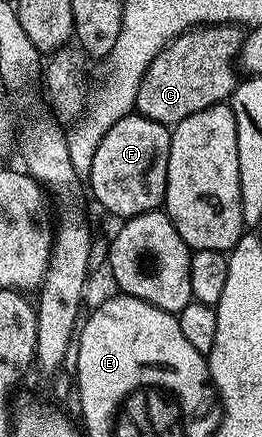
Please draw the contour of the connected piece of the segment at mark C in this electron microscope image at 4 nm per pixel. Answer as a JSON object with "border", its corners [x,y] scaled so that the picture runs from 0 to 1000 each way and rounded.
{"border":[[[790,57],[668,82],[553,158],[515,222],[515,254],[557,272],[664,286],[817,236],[878,229],[905,197],[882,144],[889,153],[927,85],[931,73],[897,57]]]}

